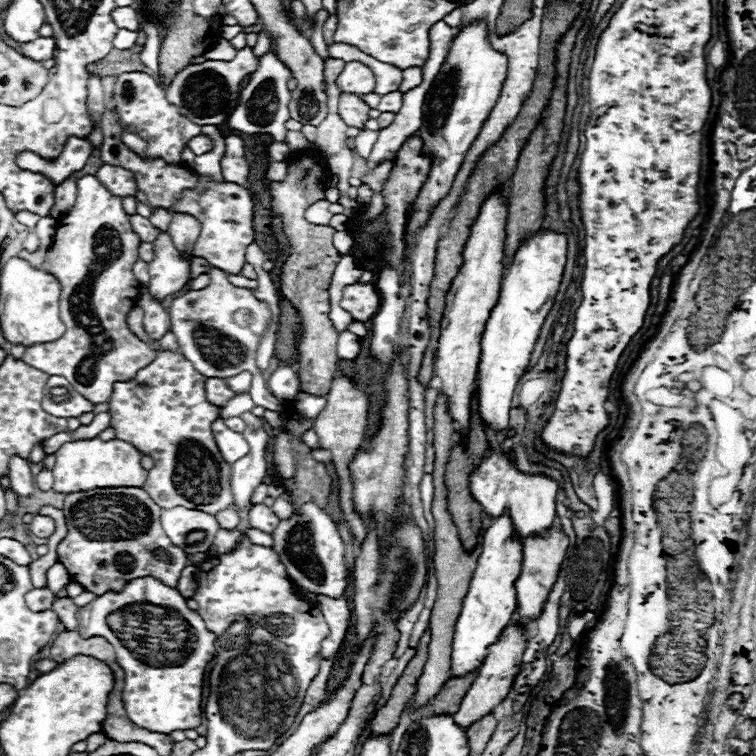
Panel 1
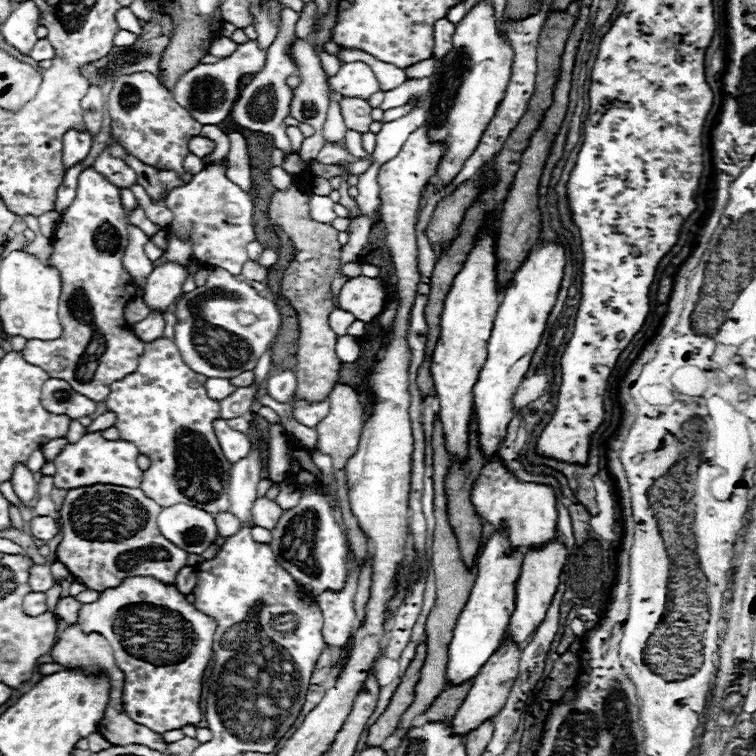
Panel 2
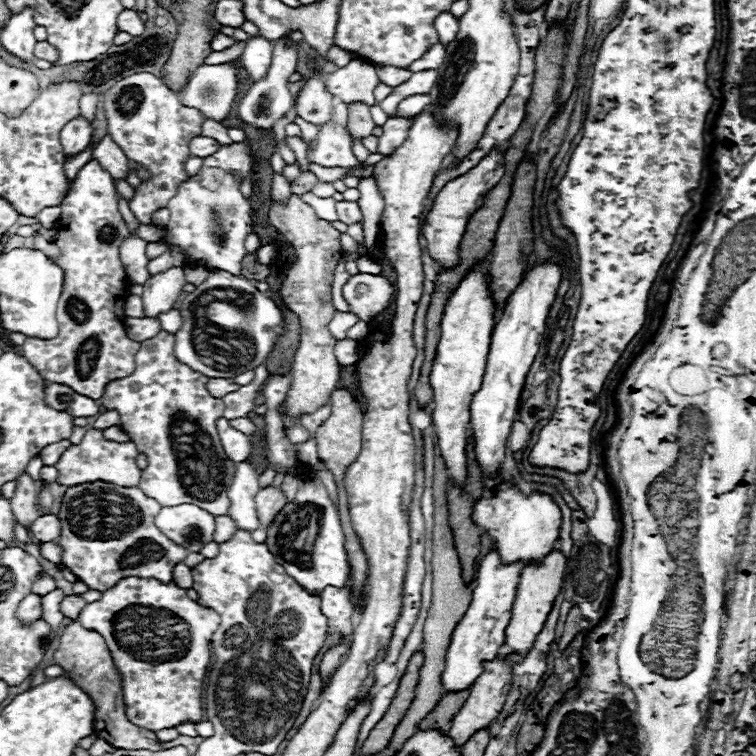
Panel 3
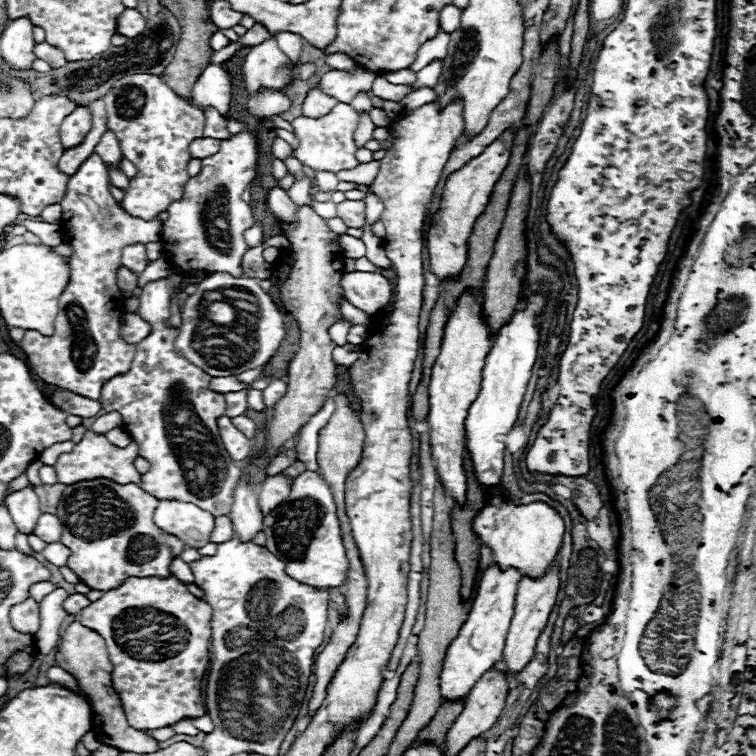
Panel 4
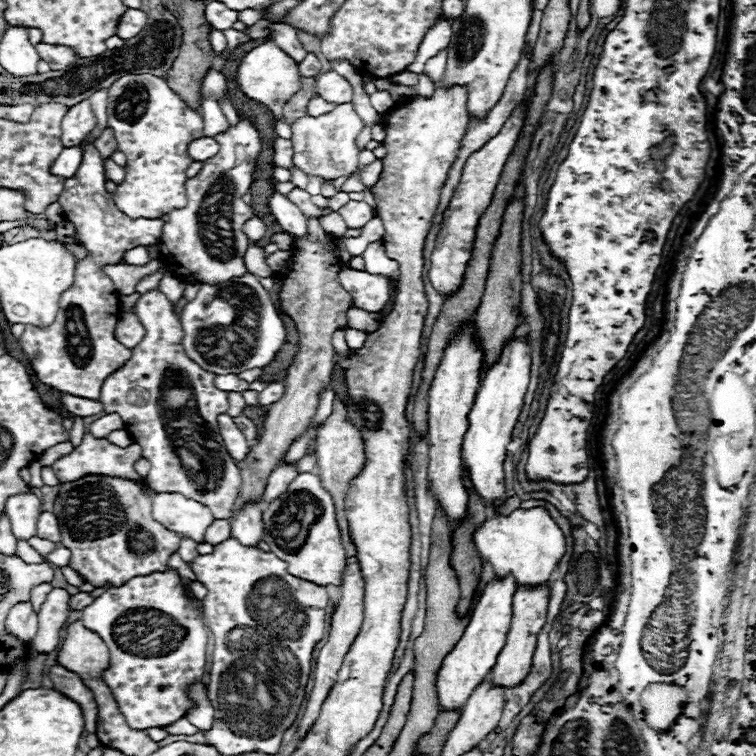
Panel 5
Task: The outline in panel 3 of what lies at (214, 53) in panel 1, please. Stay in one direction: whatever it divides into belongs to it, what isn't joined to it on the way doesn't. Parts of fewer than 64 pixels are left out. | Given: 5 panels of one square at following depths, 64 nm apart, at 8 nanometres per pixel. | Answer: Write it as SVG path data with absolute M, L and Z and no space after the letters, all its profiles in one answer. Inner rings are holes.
M216 34L214 36L214 40L212 40L212 50L214 52L222 52L222 50L226 50L226 48L230 48L230 46L234 46L234 38L230 38L230 36L224 36L224 34Z

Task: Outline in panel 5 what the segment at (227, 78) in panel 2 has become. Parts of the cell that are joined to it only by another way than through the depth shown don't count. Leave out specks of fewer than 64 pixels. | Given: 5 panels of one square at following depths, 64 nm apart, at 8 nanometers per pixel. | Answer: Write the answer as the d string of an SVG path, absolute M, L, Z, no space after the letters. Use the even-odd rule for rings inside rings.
M266 40L263 44L249 51L241 60L237 70L237 83L241 90L251 99L257 100L267 107L272 107L275 120L281 119L284 104L288 98L300 90L300 72L296 62L282 52L274 40ZM210 68L204 82L202 82L202 88L200 88L200 96L202 100L206 100L208 96L214 96L218 102L222 100L222 92L226 92L226 86L228 80L222 76L222 72L218 72L216 68Z

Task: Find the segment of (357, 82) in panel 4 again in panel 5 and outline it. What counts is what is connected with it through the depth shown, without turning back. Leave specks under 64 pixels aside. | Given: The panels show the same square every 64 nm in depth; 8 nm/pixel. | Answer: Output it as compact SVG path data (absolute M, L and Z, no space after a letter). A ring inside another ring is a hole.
M334 70L318 76L316 92L320 96L324 96L324 100L332 100L336 104L344 104L344 102L352 100L352 86L350 86L350 82L344 76L336 74Z

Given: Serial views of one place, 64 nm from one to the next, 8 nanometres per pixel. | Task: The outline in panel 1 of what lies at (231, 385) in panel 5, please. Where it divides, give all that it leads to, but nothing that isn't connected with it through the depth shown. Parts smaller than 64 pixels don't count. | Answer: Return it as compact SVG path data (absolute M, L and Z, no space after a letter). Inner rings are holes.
M208 378L206 380L206 398L210 404L216 404L218 408L224 408L230 398L234 398L234 392L226 386L222 378Z

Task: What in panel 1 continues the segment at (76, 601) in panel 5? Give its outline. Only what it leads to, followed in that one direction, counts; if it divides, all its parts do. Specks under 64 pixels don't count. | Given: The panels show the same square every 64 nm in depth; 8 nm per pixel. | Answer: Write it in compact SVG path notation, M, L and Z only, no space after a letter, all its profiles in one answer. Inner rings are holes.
M56 598L52 604L52 610L58 614L58 620L66 626L66 630L76 630L78 620L76 620L76 606L72 598Z

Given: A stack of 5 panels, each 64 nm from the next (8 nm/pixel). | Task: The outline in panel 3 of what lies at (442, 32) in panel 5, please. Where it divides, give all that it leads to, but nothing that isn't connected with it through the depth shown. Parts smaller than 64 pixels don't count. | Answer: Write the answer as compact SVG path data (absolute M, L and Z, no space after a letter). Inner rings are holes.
M434 44L420 60L416 60L416 64L410 64L408 70L414 74L414 72L422 72L422 70L438 70L442 60L446 56L446 50L442 48L442 44Z

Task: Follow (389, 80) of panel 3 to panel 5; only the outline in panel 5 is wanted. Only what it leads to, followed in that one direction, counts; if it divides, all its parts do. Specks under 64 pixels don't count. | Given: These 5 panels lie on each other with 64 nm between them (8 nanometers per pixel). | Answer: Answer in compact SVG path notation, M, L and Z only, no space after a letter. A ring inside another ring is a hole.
M408 70L398 72L398 74L390 76L390 78L392 78L396 84L404 84L404 86L416 86L416 84L418 84L418 74L408 72Z

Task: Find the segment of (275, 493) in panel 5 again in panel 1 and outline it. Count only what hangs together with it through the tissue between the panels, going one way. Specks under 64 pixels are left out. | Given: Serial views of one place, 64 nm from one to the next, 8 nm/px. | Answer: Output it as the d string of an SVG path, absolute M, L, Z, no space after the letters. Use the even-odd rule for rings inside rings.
M264 504L252 506L248 520L250 520L250 528L262 530L262 532L266 532L266 534L272 534L272 532L276 530L276 526L278 526L278 518L276 518L276 516L272 514L272 510L266 508Z

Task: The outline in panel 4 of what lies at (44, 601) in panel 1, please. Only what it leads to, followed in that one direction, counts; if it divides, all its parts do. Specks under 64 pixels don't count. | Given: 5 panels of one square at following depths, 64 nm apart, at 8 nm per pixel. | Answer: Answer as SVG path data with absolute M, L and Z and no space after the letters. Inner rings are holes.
M28 598L20 604L16 604L10 612L12 626L18 632L36 632L40 626L40 604L34 598Z

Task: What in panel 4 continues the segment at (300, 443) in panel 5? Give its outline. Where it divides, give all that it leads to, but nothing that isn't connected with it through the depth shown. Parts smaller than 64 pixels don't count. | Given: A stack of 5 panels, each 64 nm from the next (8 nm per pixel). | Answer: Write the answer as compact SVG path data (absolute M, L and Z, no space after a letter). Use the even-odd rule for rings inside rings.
M294 450L286 452L284 456L276 456L276 458L270 462L270 466L268 466L268 470L266 470L266 476L274 476L274 474L282 472L282 470L288 468L294 460L296 460L296 452L294 452Z

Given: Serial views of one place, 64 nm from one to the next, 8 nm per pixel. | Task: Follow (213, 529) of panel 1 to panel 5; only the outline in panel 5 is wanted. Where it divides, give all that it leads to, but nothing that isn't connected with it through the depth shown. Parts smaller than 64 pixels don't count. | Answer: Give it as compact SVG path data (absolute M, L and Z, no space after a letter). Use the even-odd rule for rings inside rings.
M156 494L152 514L154 520L158 520L168 530L192 538L198 544L204 542L204 534L214 522L214 516L208 508L180 494Z

